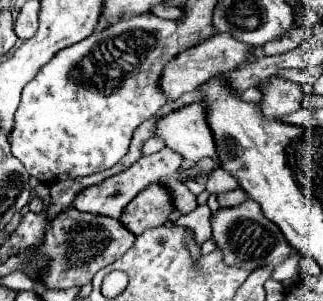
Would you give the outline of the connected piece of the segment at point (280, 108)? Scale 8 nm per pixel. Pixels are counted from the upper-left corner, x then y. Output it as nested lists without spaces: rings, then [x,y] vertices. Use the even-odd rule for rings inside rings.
[[[271,76],[261,86],[263,98],[259,100],[259,108],[263,116],[267,118],[279,118],[285,114],[291,114],[301,108],[303,92],[299,84],[283,78],[283,76]]]

